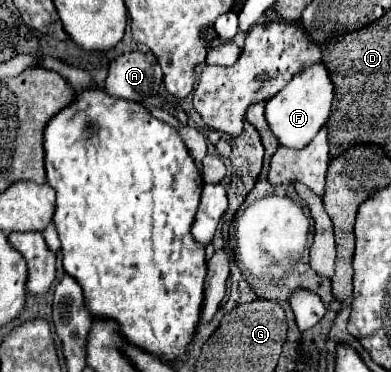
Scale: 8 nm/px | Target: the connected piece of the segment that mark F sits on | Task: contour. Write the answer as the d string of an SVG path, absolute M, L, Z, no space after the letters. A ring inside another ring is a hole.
M315 64L315 68L307 68L299 76L293 76L293 80L265 104L265 120L281 146L301 150L327 122L331 112L331 100L333 84L329 80L329 72L323 64Z

